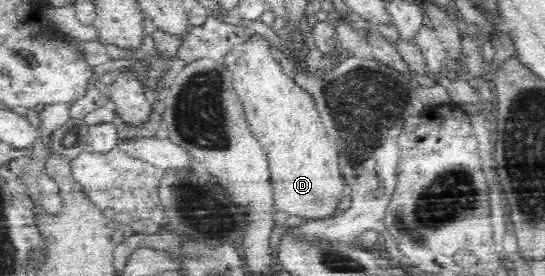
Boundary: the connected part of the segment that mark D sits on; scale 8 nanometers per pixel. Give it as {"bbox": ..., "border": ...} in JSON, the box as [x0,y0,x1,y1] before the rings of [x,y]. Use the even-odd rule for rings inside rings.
{"bbox":[232,35,347,220],"border":[[[261,35],[252,36],[238,53],[237,67],[232,71],[232,75],[237,95],[245,109],[246,122],[253,131],[253,137],[263,145],[269,159],[275,209],[309,220],[333,217],[339,214],[337,207],[347,188],[340,168],[337,144],[327,135],[312,95],[297,86],[294,79],[284,73],[280,63],[273,59],[271,51],[268,40]]]}

